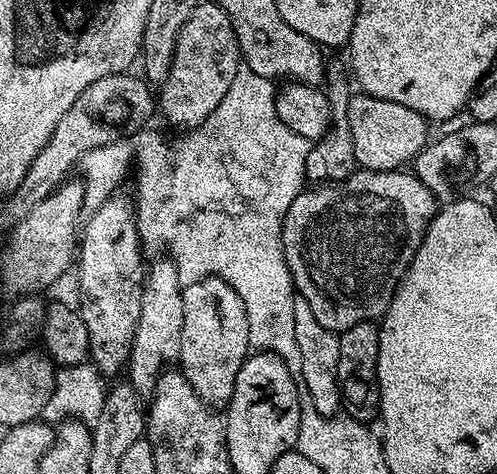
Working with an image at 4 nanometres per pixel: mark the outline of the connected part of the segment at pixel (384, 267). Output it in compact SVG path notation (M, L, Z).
M357 168L356 172L351 173L347 181L338 181L335 184L324 183L319 188L308 187L301 191L294 199L294 203L290 203L290 211L286 211L286 219L282 223L282 247L284 248L286 267L290 267L292 283L296 286L297 294L302 299L306 299L306 303L310 303L310 311L314 311L314 315L318 318L318 323L322 323L322 327L326 327L339 335L345 333L350 327L354 327L354 323L376 321L383 318L389 303L392 302L396 286L404 278L405 271L410 267L410 263L426 235L428 224L436 216L437 212L438 202L435 195L419 181L415 172L412 171L379 173L373 169Z

